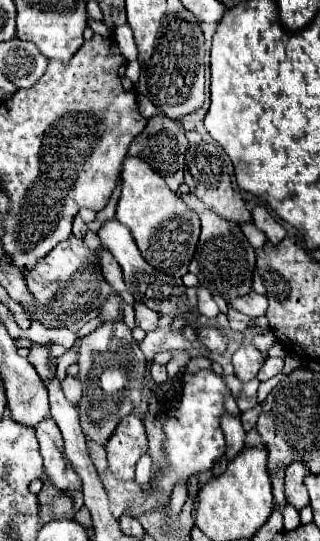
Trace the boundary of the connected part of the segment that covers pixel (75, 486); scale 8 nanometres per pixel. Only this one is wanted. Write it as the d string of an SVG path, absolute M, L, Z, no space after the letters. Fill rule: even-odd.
M51 414L37 426L37 440L41 444L41 456L45 462L45 474L49 480L69 492L69 490L81 490L79 474L71 468L71 462L67 456L63 456L63 438L59 432L59 426L55 420L51 420Z

